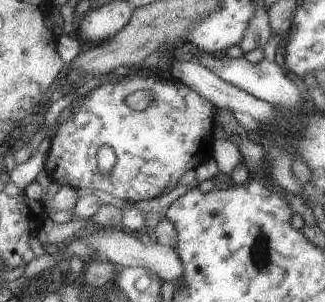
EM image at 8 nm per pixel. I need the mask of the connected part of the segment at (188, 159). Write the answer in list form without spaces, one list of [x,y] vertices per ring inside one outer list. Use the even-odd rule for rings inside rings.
[[[138,74],[130,80],[127,76],[121,76],[119,80],[107,80],[98,87],[91,89],[86,95],[75,98],[77,104],[72,110],[72,116],[68,121],[62,122],[56,131],[56,136],[50,150],[46,164],[46,170],[51,177],[53,185],[73,188],[95,188],[108,192],[113,196],[129,200],[133,203],[151,200],[157,196],[163,196],[175,190],[181,179],[191,170],[205,164],[213,157],[216,144],[216,111],[215,104],[193,87],[179,81],[174,77],[151,76],[145,78]],[[137,90],[149,90],[155,102],[145,111],[133,110],[127,104],[129,94],[135,94]],[[108,144],[114,147],[118,155],[118,163],[111,176],[103,176],[99,170],[99,150]]]

